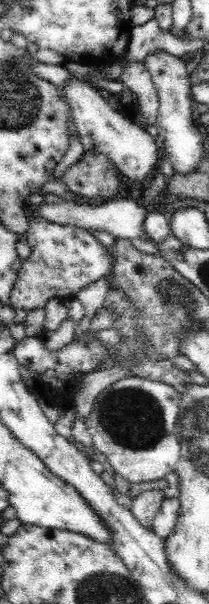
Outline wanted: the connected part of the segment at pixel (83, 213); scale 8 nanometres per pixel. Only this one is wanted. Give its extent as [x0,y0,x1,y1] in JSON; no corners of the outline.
[38,198,147,239]

